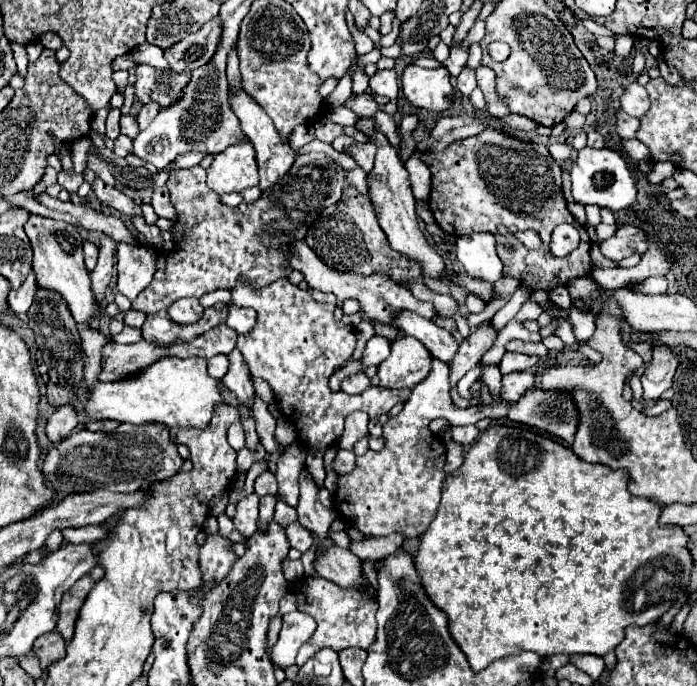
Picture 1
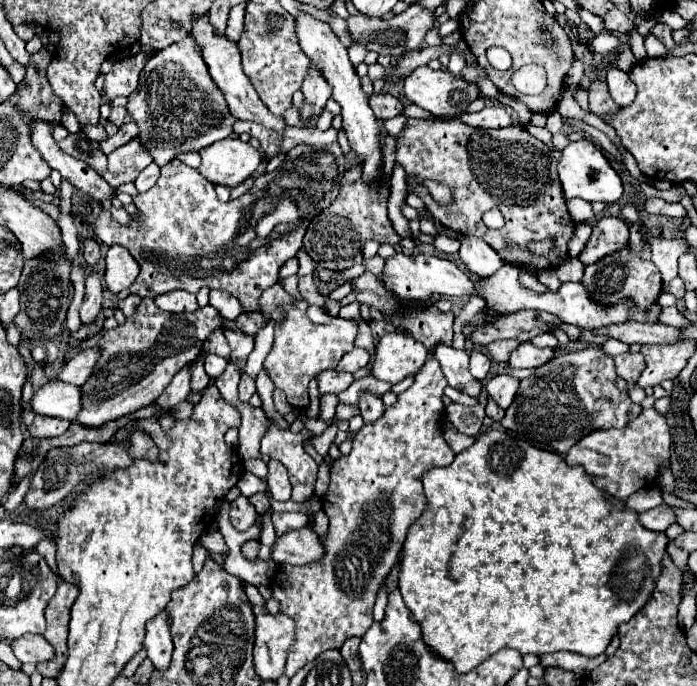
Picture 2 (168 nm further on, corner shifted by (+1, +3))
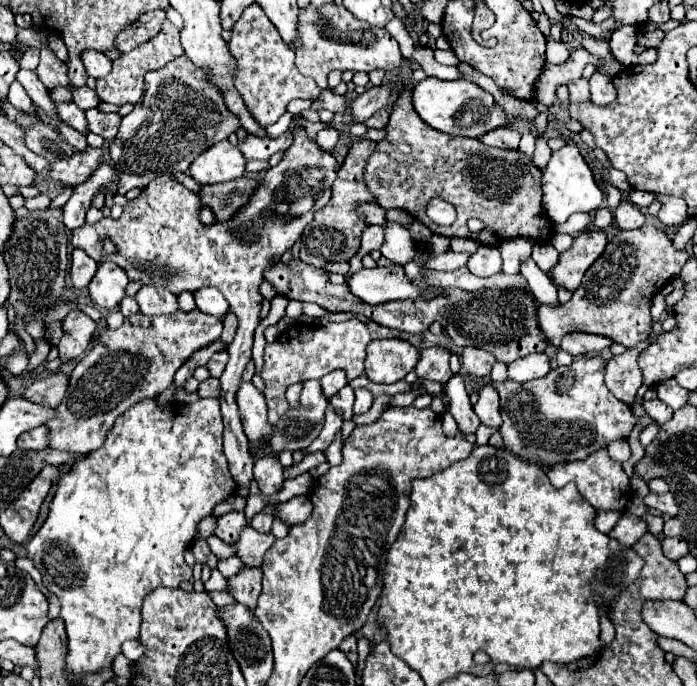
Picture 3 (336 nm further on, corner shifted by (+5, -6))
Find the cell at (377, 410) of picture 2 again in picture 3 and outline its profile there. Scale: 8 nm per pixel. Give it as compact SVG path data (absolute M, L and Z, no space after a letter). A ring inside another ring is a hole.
M356 390L356 402L354 402L354 414L364 414L370 410L374 402L374 396L368 390Z

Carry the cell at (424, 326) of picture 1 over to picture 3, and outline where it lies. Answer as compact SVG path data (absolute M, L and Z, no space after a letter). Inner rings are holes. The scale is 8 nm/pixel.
M454 374L444 384L444 394L448 396L448 412L458 422L458 428L464 434L476 432L476 428L480 426L480 420L478 420L478 416L476 416L476 412L472 408L470 396L468 396L466 386L464 386L464 378L460 374Z

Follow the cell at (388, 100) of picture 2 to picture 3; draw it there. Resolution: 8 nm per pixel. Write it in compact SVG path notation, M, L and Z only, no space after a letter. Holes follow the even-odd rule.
M386 108L374 112L368 120L366 120L366 126L368 128L384 128L388 124L388 118L390 118L390 112Z

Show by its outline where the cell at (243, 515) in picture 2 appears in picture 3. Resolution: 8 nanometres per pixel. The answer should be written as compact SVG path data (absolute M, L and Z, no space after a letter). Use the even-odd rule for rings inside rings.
M228 512L218 518L218 526L216 526L214 534L218 538L222 538L226 544L236 544L244 528L246 528L244 512Z

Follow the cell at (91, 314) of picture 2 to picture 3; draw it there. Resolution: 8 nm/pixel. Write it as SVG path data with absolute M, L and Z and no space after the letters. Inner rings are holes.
M72 310L64 318L64 336L58 344L60 358L64 362L80 358L86 352L94 330L96 330L96 322L92 318L88 318L82 310Z

